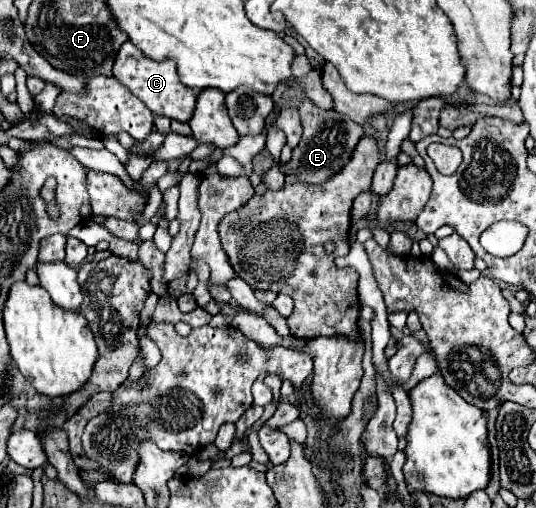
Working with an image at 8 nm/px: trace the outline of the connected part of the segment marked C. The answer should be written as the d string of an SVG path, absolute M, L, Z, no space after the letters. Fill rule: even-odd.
M125 42L117 54L115 66L113 66L113 76L131 90L145 106L159 116L169 116L179 122L189 122L195 110L195 92L189 90L187 86L181 86L181 80L177 78L177 68L175 62L157 62L147 58L139 48L135 48L133 42Z

